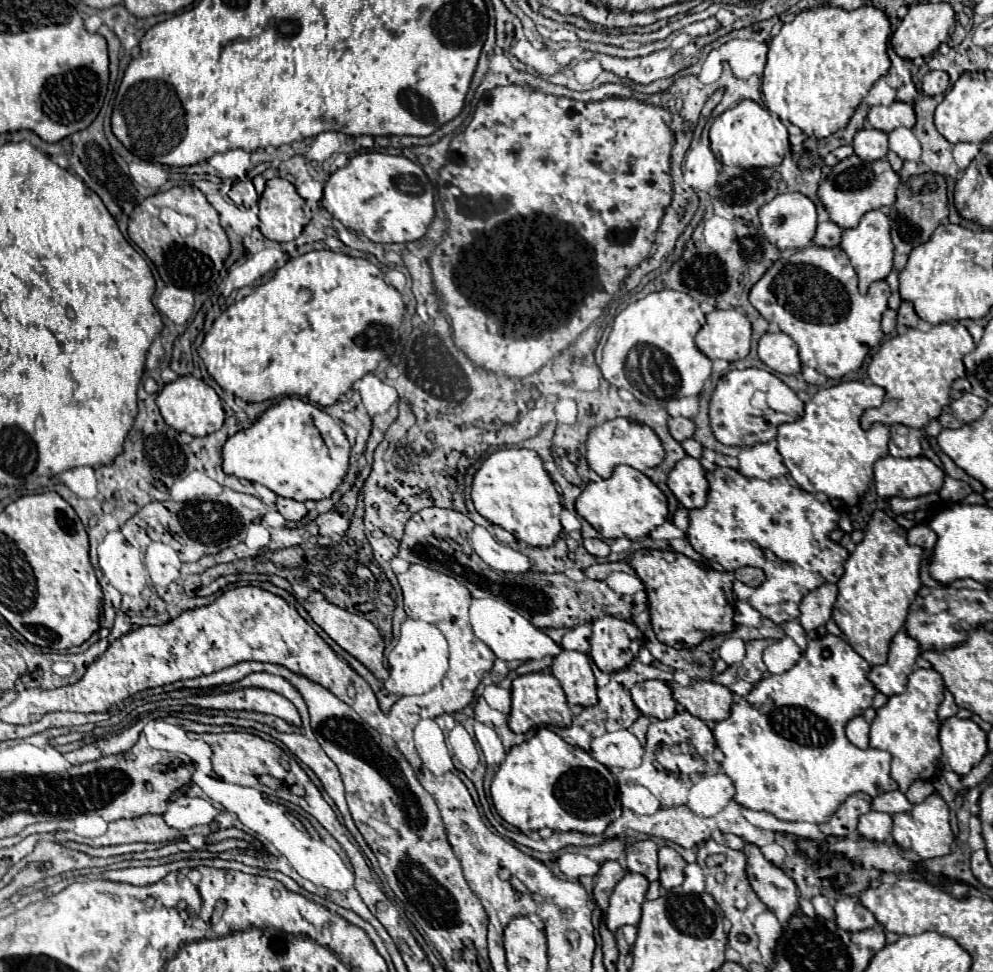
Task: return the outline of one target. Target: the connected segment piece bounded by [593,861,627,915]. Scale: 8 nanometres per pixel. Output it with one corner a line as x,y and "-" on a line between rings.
605,861
599,869
599,875
595,877
595,891
593,891
593,897
601,909
601,913
605,915
605,909
607,909
607,901
611,897
611,891
613,887
625,877
625,869
617,863
617,861

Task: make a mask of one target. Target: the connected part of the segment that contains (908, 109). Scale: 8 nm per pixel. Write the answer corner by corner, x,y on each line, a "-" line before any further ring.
895,101
891,105
879,105
879,107
871,107
867,121
873,129
879,129
883,133
889,133
897,127
913,127
915,125
915,111
911,105
903,103
903,101

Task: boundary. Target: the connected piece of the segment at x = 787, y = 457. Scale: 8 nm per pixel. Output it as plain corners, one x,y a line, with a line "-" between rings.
839,383
819,389
813,399
805,403
805,415
799,421
779,425
777,449
789,469
789,475
801,489
810,493
825,493
829,499
839,499
847,507
859,503
873,481
875,461
889,453
889,427
875,423
869,431
863,431
859,417
865,409
879,407
883,397
885,391
873,383

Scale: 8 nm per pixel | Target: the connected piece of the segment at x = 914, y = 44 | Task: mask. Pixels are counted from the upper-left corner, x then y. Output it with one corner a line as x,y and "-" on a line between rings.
917,3
891,37
891,47
899,57
927,57
947,41
955,25
955,11
949,3

